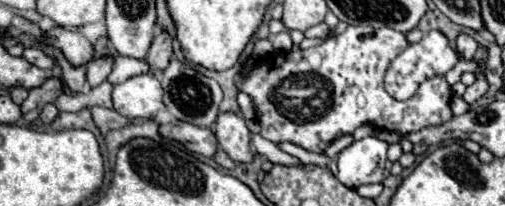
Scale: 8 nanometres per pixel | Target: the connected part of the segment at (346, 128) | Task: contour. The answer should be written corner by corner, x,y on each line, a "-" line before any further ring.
349,26
343,34
331,34
313,48
277,52
273,58
255,64
245,78
237,74
235,84
253,98
263,138
271,142
289,140
309,152
323,152
333,140
343,134
353,134
363,124
401,134
419,132
425,126
437,126
453,118
453,94
445,76
427,80
423,90
417,90
405,102
385,92
385,70
407,46
409,42
403,32

